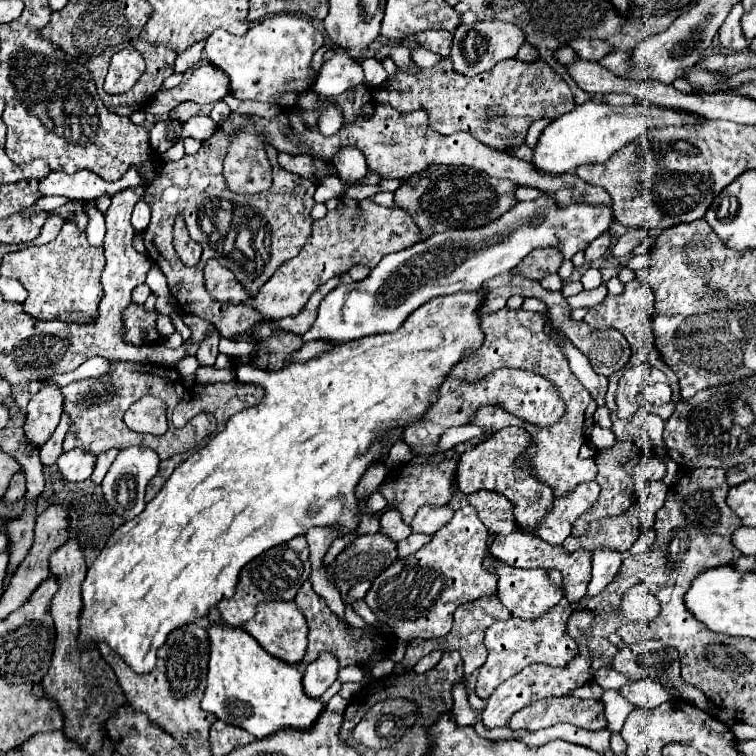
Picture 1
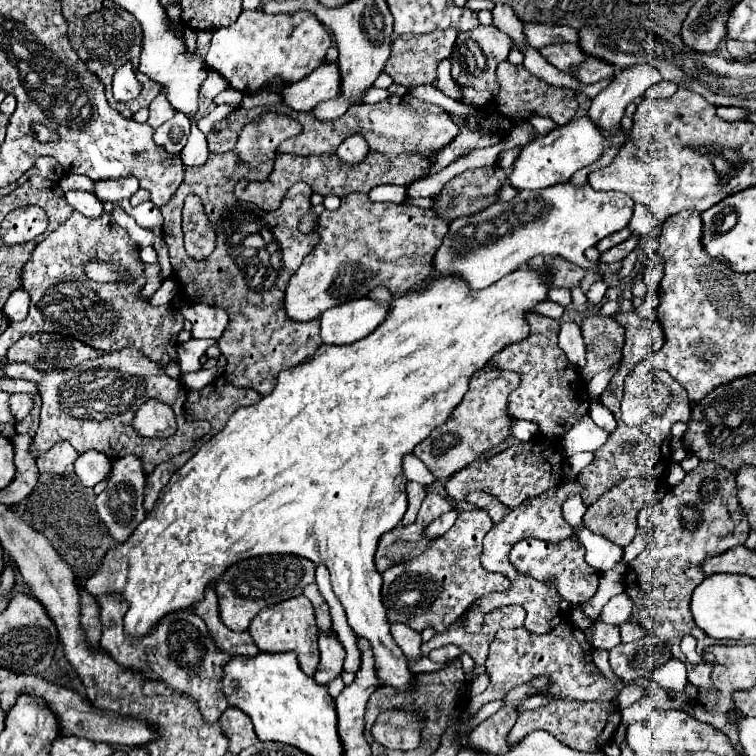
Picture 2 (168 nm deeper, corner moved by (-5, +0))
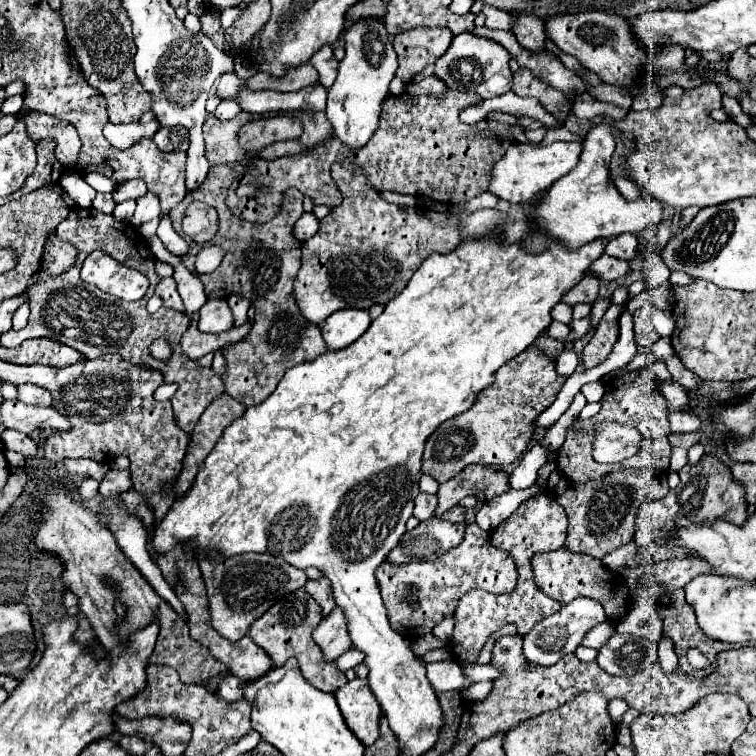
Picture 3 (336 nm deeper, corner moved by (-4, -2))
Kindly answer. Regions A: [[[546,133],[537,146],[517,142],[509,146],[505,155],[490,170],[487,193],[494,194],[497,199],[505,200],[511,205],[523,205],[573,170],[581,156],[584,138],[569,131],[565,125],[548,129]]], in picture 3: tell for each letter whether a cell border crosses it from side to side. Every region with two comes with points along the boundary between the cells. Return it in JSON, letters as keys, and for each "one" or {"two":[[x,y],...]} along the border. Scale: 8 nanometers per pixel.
{"A":{"two":[[539,144],[547,144],[553,141],[577,141],[581,144]]}}

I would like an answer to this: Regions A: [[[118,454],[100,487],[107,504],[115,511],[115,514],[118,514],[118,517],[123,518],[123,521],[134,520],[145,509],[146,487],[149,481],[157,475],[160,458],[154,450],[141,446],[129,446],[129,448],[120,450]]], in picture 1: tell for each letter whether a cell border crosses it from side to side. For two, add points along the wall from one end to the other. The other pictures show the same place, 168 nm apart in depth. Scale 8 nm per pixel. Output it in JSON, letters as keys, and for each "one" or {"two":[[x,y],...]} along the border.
{"A":"one"}

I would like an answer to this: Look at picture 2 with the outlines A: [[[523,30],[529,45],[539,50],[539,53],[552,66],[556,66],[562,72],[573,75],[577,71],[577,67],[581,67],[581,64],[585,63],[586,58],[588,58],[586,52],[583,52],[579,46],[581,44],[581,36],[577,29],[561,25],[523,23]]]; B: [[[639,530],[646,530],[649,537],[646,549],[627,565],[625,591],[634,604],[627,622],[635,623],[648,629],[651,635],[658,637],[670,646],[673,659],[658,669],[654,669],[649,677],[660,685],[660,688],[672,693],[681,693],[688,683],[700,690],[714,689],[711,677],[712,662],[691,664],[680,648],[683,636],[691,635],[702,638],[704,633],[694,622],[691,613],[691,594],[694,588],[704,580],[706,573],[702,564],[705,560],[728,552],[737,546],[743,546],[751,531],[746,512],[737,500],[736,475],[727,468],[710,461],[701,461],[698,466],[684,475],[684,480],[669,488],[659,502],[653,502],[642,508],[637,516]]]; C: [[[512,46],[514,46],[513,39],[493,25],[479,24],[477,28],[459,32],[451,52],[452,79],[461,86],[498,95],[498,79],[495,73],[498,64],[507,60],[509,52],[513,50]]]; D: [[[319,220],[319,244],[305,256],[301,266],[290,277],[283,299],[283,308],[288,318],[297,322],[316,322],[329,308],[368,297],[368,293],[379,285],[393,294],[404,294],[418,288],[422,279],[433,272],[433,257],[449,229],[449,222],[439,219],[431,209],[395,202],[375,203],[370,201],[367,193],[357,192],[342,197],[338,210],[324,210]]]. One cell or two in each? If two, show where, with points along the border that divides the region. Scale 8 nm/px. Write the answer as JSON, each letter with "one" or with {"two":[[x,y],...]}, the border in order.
{"A":{"two":[[578,46],[569,42],[551,43],[546,44],[540,50]]},"B":{"two":[[673,658],[676,657],[684,664],[688,682]]},"C":"one","D":"one"}

